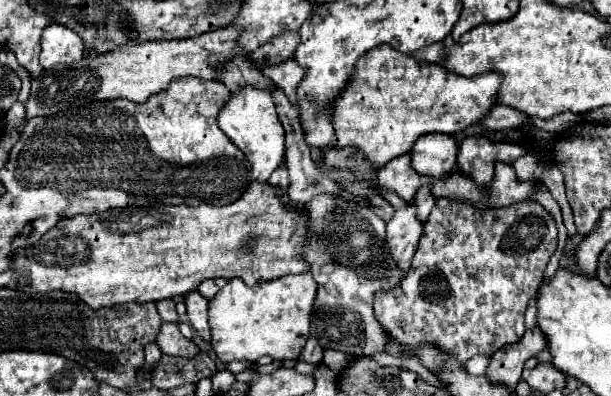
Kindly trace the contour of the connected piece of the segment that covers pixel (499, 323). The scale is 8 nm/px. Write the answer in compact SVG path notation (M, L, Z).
M522 201L522 203L514 203L508 207L500 207L500 209L488 209L488 211L478 211L474 205L468 205L468 203L454 203L444 209L434 207L428 221L424 223L424 235L420 237L420 245L418 245L416 255L412 259L412 267L406 273L406 277L402 279L400 287L396 287L396 291L388 291L388 295L376 297L376 317L380 319L380 323L386 325L388 333L396 339L396 343L392 343L392 347L388 347L388 353L408 359L408 355L400 355L400 347L420 347L420 343L440 343L440 347L444 347L460 363L466 363L470 357L474 357L478 353L492 355L498 349L502 349L504 345L518 343L518 339L522 339L522 335L526 331L524 313L526 313L528 301L538 293L540 283L544 279L544 269L546 269L552 253L556 251L556 245L558 245L556 223L554 223L552 215L536 201Z

